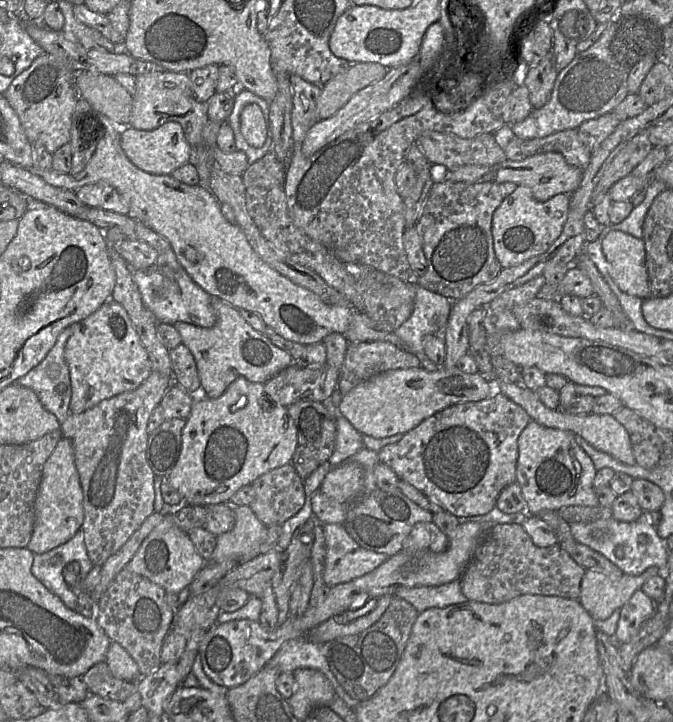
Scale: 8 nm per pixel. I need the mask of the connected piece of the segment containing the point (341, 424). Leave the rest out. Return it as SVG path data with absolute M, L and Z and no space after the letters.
M336 407L336 443L328 462L332 467L347 461L352 455L363 448L362 434L344 418Z

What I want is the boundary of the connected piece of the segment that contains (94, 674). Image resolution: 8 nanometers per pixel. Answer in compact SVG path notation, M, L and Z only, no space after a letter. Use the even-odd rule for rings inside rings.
M105 662L93 665L81 678L90 694L117 702L123 702L136 690L134 682L125 682L115 678Z

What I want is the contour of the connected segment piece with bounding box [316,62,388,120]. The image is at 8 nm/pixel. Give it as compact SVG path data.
M375 62L351 63L347 70L337 74L321 87L316 108L317 119L322 120L334 115L359 90L382 80L386 76L387 71L388 68Z

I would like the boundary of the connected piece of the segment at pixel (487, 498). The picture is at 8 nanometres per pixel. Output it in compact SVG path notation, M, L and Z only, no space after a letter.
M495 390L484 400L455 404L428 417L398 442L380 449L378 457L400 480L435 500L447 512L457 517L483 515L496 506L501 491L516 482L518 437L530 421L519 405Z

